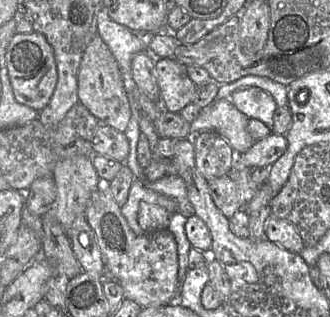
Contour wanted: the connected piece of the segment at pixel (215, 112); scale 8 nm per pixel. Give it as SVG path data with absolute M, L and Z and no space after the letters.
M229 98L219 99L200 110L198 117L191 123L190 130L192 130L192 132L216 132L229 143L236 154L243 154L248 151L255 142L248 133L248 121L249 118L240 112Z

